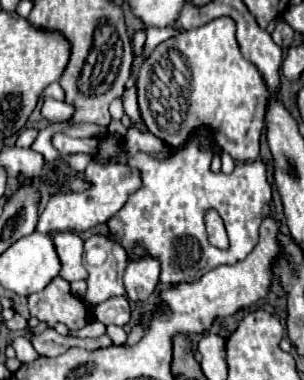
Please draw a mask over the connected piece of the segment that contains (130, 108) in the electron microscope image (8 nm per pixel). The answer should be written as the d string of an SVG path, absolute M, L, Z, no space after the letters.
M136 88L126 90L124 92L124 110L126 114L132 118L136 128L144 128L144 122L140 120L140 112L138 112L138 100L136 100Z

